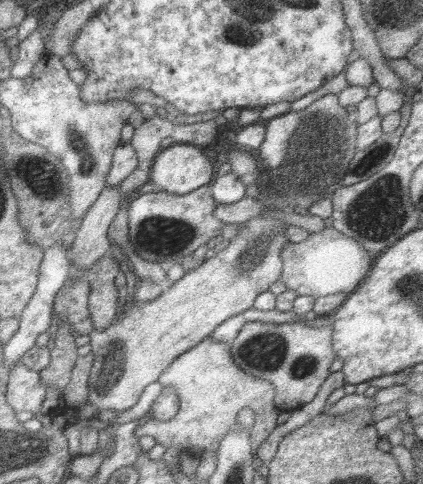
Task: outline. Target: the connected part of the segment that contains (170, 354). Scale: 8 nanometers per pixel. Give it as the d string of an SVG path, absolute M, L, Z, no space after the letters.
M256 216L254 220L246 222L246 230L240 232L224 250L216 252L216 256L208 258L200 268L190 270L180 280L176 280L170 286L162 288L162 294L156 296L150 302L128 302L118 316L108 324L104 330L94 330L88 334L92 356L96 358L92 364L92 372L88 378L88 404L94 404L96 410L110 410L114 414L120 414L136 404L140 392L158 382L160 374L168 370L168 366L190 348L196 348L204 338L210 338L214 328L228 318L242 314L248 308L254 308L254 300L258 294L268 292L268 288L280 280L282 274L282 258L280 252L288 244L288 238L284 236L286 224L280 224L278 220L268 220L266 216Z

